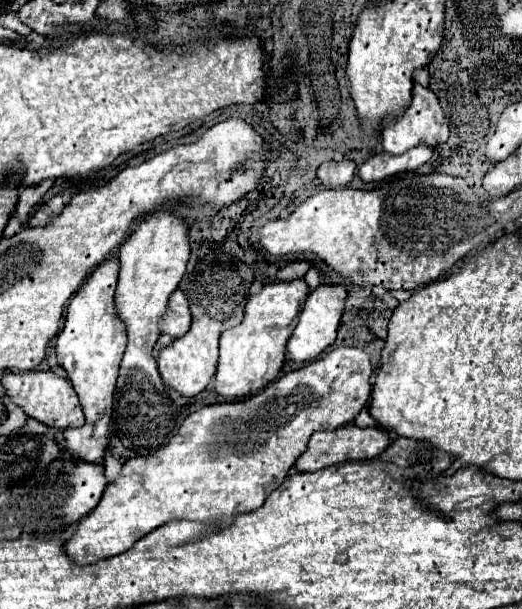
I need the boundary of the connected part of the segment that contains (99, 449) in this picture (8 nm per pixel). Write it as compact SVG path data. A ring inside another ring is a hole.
M112 255L98 265L94 273L90 273L86 285L82 285L82 289L78 289L72 297L66 309L64 329L56 339L58 365L66 369L85 415L84 427L64 431L64 439L68 443L66 451L88 463L102 463L108 445L108 423L112 417L118 367L126 349L126 329L122 329L122 321L118 321L118 313L114 309L118 269L118 257Z

